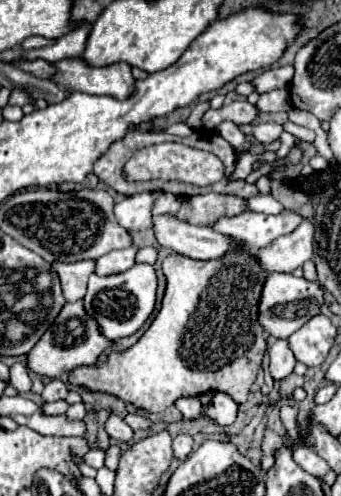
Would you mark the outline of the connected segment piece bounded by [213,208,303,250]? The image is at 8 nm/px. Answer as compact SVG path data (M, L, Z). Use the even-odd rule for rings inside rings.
M285 208L279 214L261 214L261 212L245 212L233 218L219 218L213 224L213 230L235 236L247 242L253 250L261 250L269 246L275 238L293 232L301 224L301 214L297 210Z

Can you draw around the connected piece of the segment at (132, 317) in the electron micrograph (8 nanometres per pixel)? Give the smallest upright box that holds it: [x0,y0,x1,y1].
[85,264,157,340]

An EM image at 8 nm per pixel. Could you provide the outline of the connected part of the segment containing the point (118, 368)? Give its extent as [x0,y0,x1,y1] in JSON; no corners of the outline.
[69,246,269,412]

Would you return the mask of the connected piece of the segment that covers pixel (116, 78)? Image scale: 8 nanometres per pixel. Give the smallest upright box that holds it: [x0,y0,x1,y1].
[53,58,135,100]

